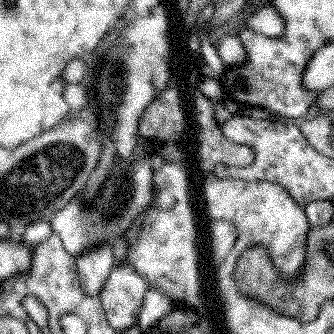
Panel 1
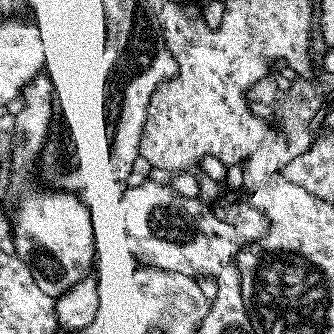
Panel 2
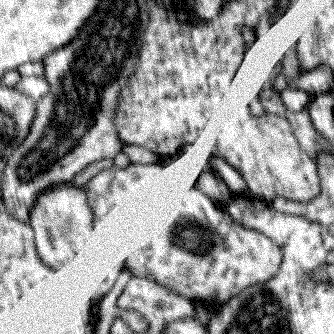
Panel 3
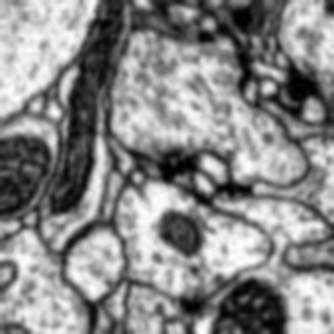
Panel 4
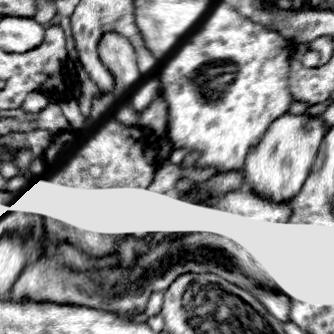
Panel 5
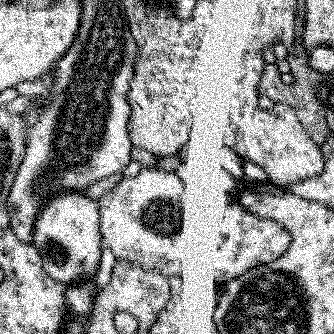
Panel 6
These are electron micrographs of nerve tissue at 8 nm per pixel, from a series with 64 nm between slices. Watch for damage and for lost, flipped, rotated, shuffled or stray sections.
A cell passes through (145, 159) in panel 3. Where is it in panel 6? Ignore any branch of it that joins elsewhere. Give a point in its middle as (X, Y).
(148, 161)

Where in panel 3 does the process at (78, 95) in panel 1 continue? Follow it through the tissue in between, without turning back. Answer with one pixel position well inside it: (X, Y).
(36, 88)

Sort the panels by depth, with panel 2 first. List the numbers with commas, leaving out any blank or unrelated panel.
2, 6, 3, 4, 5, 1

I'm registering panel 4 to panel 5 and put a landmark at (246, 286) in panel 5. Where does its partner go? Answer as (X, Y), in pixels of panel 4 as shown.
(47, 201)

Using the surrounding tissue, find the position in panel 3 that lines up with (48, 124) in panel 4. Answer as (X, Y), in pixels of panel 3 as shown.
(26, 96)

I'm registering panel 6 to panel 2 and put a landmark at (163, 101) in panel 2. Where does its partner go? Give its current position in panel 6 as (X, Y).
(148, 89)

